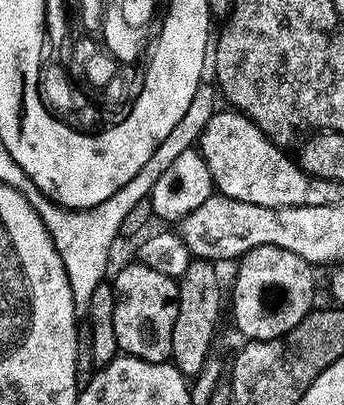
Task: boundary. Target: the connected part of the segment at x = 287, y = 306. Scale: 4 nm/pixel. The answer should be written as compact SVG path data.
M277 246L250 248L238 261L236 278L230 285L229 304L235 328L247 340L281 338L313 311L315 276L305 258Z

